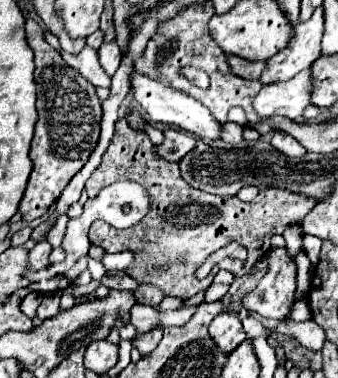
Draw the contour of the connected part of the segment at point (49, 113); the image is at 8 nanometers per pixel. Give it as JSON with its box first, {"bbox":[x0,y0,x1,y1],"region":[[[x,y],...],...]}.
{"bbox":[18,16,102,222],"region":[[[30,16],[26,18],[26,38],[30,48],[34,50],[36,62],[34,80],[38,88],[38,122],[30,150],[34,168],[24,198],[20,200],[18,212],[22,214],[24,222],[32,222],[48,212],[48,208],[58,200],[70,178],[74,178],[74,174],[86,164],[86,158],[90,158],[100,138],[102,102],[96,96],[96,88],[74,68],[70,68],[62,60],[62,56],[46,42],[44,28]]]}

